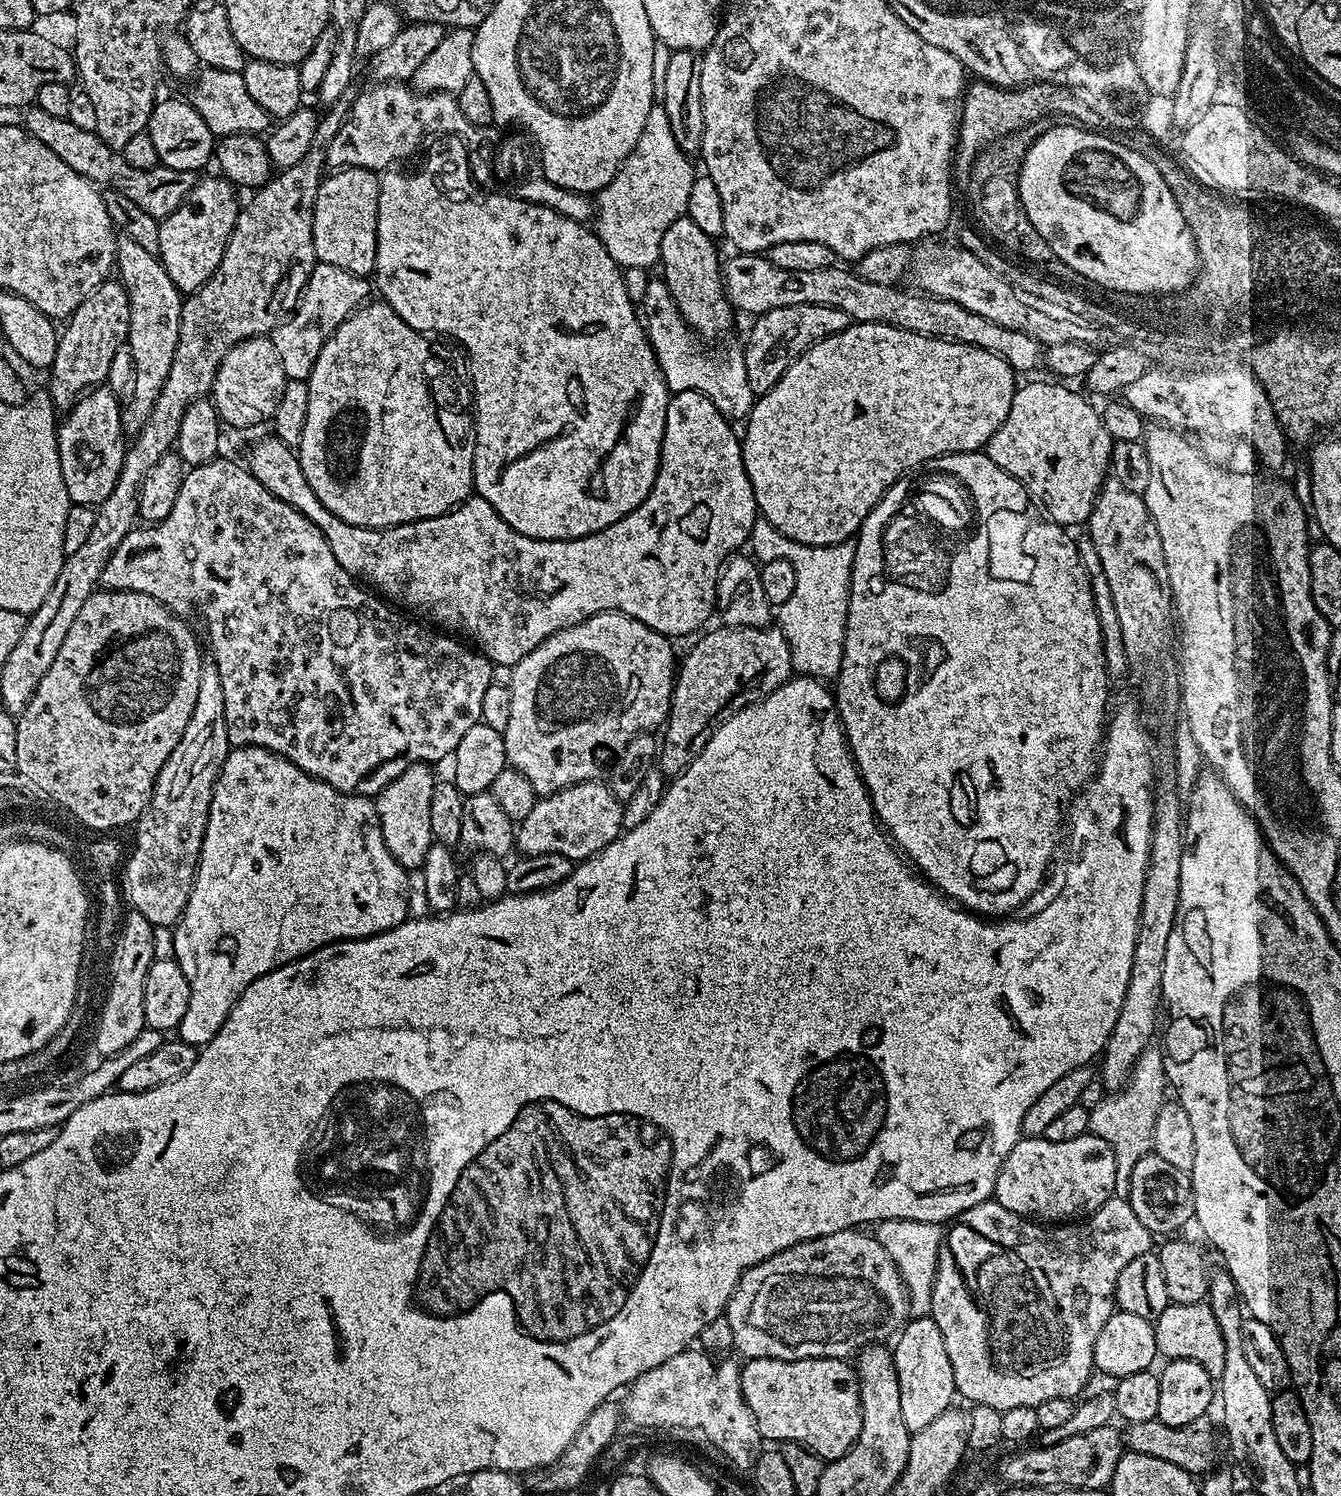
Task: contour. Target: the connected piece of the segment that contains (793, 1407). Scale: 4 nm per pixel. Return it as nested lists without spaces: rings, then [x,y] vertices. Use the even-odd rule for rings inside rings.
[[[758,1358],[757,1360],[745,1359],[740,1369],[740,1381],[742,1382],[742,1394],[746,1398],[746,1406],[750,1406],[750,1414],[754,1414],[756,1428],[765,1441],[787,1442],[801,1444],[812,1452],[816,1452],[824,1461],[842,1458],[856,1445],[858,1434],[862,1430],[862,1406],[860,1405],[860,1382],[856,1378],[856,1369],[847,1359],[835,1360],[834,1358],[810,1358],[809,1360],[771,1360],[770,1358]]]

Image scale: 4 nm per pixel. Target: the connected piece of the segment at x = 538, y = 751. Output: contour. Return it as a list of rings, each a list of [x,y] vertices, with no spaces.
[[[599,612],[597,616],[586,618],[561,632],[555,632],[550,638],[546,638],[546,642],[542,642],[534,650],[530,650],[530,654],[526,654],[526,658],[511,665],[513,678],[510,685],[512,689],[510,722],[506,722],[504,749],[508,764],[514,770],[518,770],[518,774],[522,774],[526,778],[526,782],[530,782],[537,797],[549,796],[558,790],[581,784],[587,780],[603,781],[612,771],[612,764],[626,746],[626,742],[630,742],[630,738],[634,738],[640,732],[652,732],[659,729],[667,721],[672,701],[672,686],[676,683],[678,671],[678,656],[672,653],[672,644],[673,641],[669,637],[650,630],[642,622],[627,616],[625,612]]]

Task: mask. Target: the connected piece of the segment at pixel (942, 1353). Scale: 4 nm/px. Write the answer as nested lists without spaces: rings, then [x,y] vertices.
[[[931,1315],[909,1319],[895,1337],[892,1357],[898,1374],[902,1422],[906,1422],[911,1433],[923,1430],[930,1422],[934,1422],[934,1418],[938,1418],[938,1414],[953,1407],[955,1400],[952,1399],[958,1396],[954,1370],[950,1367],[946,1342],[942,1342],[942,1330],[938,1330],[938,1322],[934,1322]]]

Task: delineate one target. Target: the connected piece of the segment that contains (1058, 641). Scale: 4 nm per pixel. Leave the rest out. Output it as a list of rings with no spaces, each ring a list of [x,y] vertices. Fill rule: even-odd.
[[[983,451],[953,452],[950,456],[939,456],[932,461],[936,463],[936,468],[928,472],[928,489],[940,490],[940,496],[944,496],[943,489],[951,488],[948,497],[956,498],[956,504],[948,504],[948,512],[955,512],[952,515],[952,545],[950,548],[916,548],[916,556],[912,556],[912,548],[884,548],[884,544],[912,544],[912,532],[916,532],[920,524],[928,524],[928,520],[916,520],[916,524],[912,524],[912,520],[904,520],[908,528],[904,528],[900,520],[896,520],[896,524],[888,524],[888,520],[904,508],[904,500],[908,500],[908,495],[914,491],[904,475],[892,483],[874,510],[870,510],[854,537],[856,549],[848,595],[844,657],[840,674],[834,681],[836,709],[840,725],[844,727],[844,736],[848,739],[848,748],[856,760],[868,797],[872,799],[876,819],[893,845],[937,892],[959,907],[975,912],[981,918],[1004,918],[1015,913],[1012,911],[1023,900],[1040,892],[1038,882],[1057,855],[1062,840],[1060,804],[1067,805],[1077,793],[1087,789],[1096,775],[1098,753],[1106,731],[1106,713],[1109,711],[1110,677],[1104,664],[1102,634],[1098,630],[1092,591],[1080,565],[1076,540],[1064,533],[1067,532],[1065,525],[1053,524],[1041,515],[1029,500],[1028,491]],[[944,472],[948,472],[948,484],[940,480]],[[959,484],[968,491],[968,496],[958,495],[956,487]],[[880,664],[888,664],[884,668],[884,684],[888,688],[884,689],[880,689]]]

